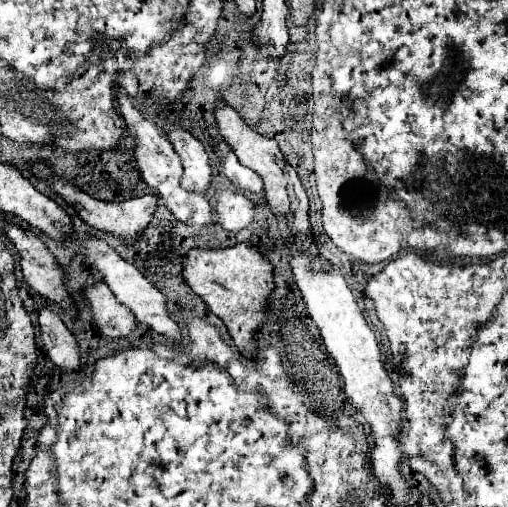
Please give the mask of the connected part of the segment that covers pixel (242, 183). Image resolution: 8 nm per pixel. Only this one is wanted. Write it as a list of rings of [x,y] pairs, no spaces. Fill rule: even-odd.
[[[230,152],[230,154],[226,156],[224,174],[226,174],[228,180],[230,180],[236,188],[240,188],[240,190],[246,190],[246,192],[252,192],[252,194],[262,194],[262,192],[264,192],[264,182],[262,182],[262,178],[260,178],[254,170],[250,170],[250,168],[246,168],[246,166],[240,166],[240,162],[238,162],[238,158],[236,158],[234,152]]]

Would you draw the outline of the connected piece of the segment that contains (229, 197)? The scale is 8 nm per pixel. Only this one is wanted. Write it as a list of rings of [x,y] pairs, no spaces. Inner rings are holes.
[[[222,190],[218,194],[216,216],[224,230],[238,232],[254,220],[254,204],[244,194],[238,194],[232,190]]]

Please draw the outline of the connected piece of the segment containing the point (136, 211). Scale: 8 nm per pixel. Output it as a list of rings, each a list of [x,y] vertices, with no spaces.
[[[50,178],[50,184],[68,204],[72,204],[78,210],[78,216],[88,226],[92,226],[96,230],[102,230],[102,232],[108,232],[108,234],[114,234],[124,244],[132,244],[134,240],[138,240],[144,234],[148,222],[152,220],[152,216],[156,212],[156,196],[152,196],[152,194],[132,198],[132,200],[124,200],[124,202],[102,202],[102,200],[96,200],[96,198],[88,196],[86,192],[80,192],[76,186],[72,186],[72,184],[68,184],[60,178]]]

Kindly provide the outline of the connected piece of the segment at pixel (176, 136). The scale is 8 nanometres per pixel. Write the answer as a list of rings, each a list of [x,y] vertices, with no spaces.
[[[164,120],[162,124],[166,130],[170,130],[168,140],[172,142],[174,150],[182,158],[182,166],[184,166],[184,174],[180,180],[182,188],[196,192],[196,194],[204,194],[210,188],[210,180],[212,180],[210,158],[204,146],[190,132],[178,130],[174,122]]]

